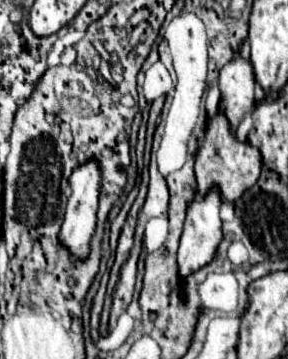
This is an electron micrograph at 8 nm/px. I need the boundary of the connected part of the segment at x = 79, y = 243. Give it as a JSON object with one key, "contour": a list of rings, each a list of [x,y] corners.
{"contour":[[[83,163],[71,175],[71,197],[67,201],[65,221],[61,225],[61,241],[75,253],[87,257],[89,239],[95,231],[97,197],[101,187],[101,173],[95,163]]]}

